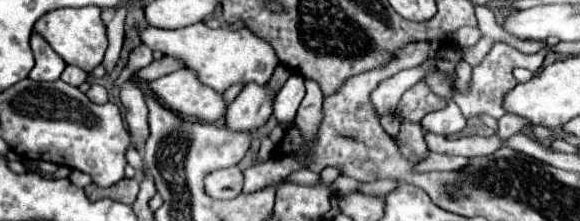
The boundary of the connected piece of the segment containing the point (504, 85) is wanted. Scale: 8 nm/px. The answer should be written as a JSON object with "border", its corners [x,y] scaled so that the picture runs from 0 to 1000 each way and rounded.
{"border":[[[871,195],[850,204],[850,222],[840,240],[840,258],[836,258],[822,303],[816,303],[816,357],[812,357],[809,421],[802,430],[784,421],[788,475],[791,475],[795,493],[805,484],[805,529],[819,529],[819,520],[826,520],[826,511],[840,511],[840,520],[847,520],[847,529],[853,529],[853,538],[867,529],[867,520],[871,520],[871,493],[867,493],[867,430],[871,430],[878,403],[884,403],[884,394],[891,385],[888,348],[884,348],[884,312],[888,312],[888,303],[905,303],[905,312],[926,330],[929,303],[933,303],[933,285],[936,285],[936,267],[940,267],[940,240],[943,240],[943,231],[929,231],[929,240],[922,240],[922,249],[902,249],[902,240],[895,240],[891,222],[884,222],[884,213],[871,204]]]}

